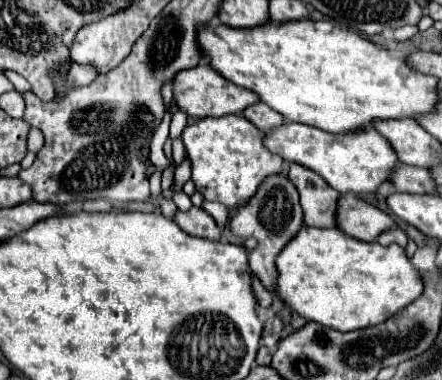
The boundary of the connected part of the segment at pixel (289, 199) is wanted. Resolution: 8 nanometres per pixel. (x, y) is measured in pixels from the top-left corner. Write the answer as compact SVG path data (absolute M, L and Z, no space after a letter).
M283 174L269 176L257 194L247 202L243 208L233 208L227 224L227 234L233 238L233 242L243 242L247 238L255 238L259 244L255 250L249 252L249 268L251 272L261 280L261 284L275 294L275 282L277 282L277 268L275 258L285 248L293 236L303 226L303 212L299 204L297 188L291 184L291 180Z

